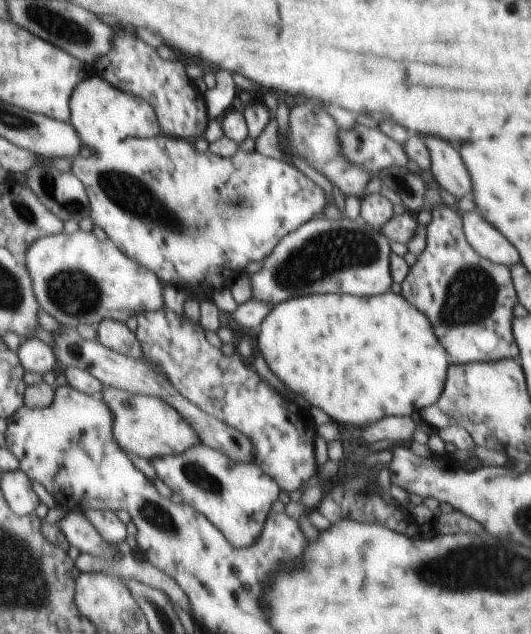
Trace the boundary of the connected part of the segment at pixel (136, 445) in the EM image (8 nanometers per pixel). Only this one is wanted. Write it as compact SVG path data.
M107 386L101 396L115 413L115 441L129 455L147 461L179 457L179 453L185 453L187 449L193 449L202 443L189 419L180 415L174 407L171 409L169 403L158 397L147 397Z

